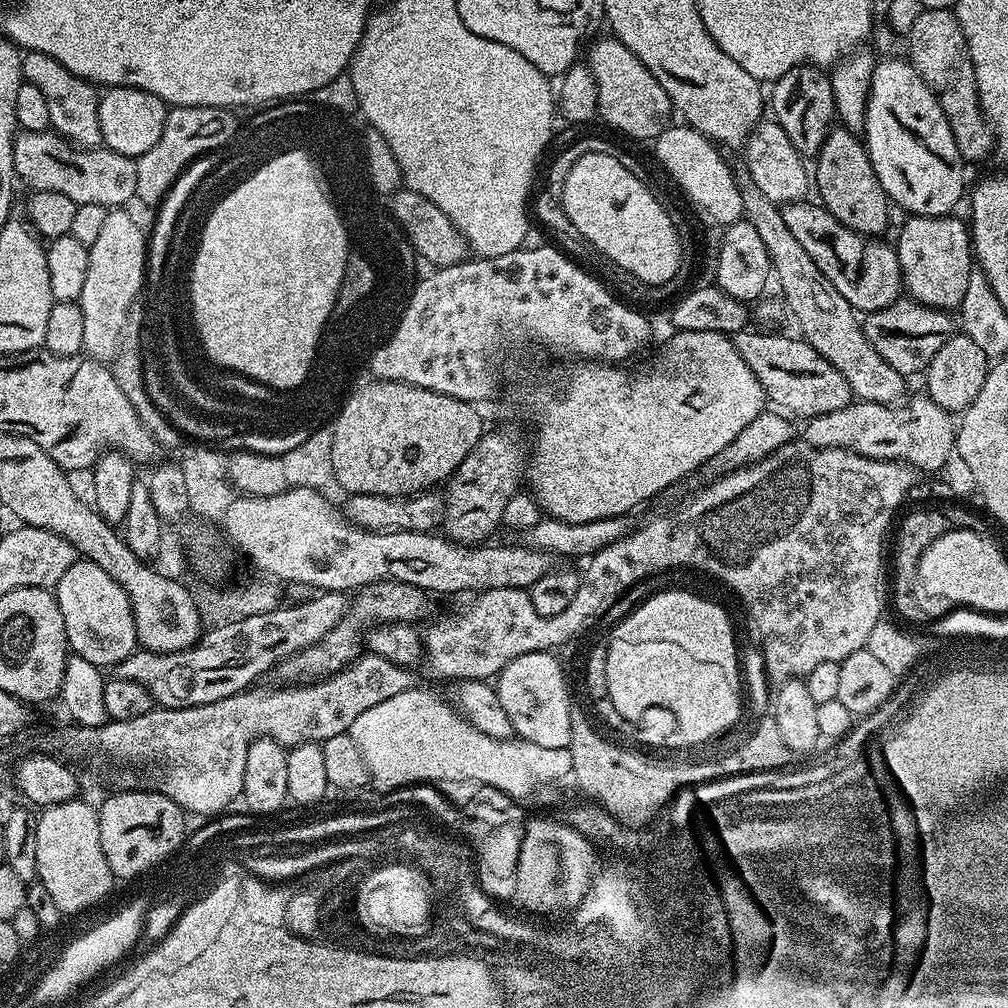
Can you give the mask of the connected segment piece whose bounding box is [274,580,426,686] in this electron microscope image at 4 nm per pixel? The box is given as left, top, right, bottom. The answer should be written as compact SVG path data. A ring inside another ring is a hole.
M379 580L377 584L369 584L368 587L359 589L349 603L348 613L337 625L316 644L311 644L308 648L285 657L275 666L274 675L276 674L280 679L279 683L284 686L310 684L314 680L333 676L361 656L362 633L365 630L382 624L416 622L424 612L424 599L426 599L426 593L423 588L415 588L397 580ZM360 631L362 631L361 636Z

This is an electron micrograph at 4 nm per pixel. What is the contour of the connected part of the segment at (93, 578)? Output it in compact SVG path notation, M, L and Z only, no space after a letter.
M83 558L77 559L66 574L56 584L54 595L58 606L62 610L62 622L66 622L66 638L68 647L75 655L86 658L86 662L94 662L96 667L104 670L113 664L120 664L130 653L137 651L138 641L136 639L136 627L132 617L132 603L128 600L126 590L102 570L94 562Z

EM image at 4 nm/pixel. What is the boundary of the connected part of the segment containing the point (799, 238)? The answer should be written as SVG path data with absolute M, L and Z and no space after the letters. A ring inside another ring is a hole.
M805 198L792 204L785 204L780 209L782 218L794 234L795 240L810 254L814 266L826 274L826 278L846 302L856 309L857 313L877 312L901 299L902 281L898 254L891 243L884 238L869 238L859 232L850 230L850 226L842 226L834 214L824 209L824 205Z

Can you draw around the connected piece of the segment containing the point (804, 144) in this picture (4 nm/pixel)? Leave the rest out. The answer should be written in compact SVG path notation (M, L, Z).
M800 64L786 70L786 74L782 74L782 78L778 78L771 88L771 119L776 120L782 130L786 130L786 138L790 138L794 150L805 158L815 157L837 119L829 77L815 64Z

